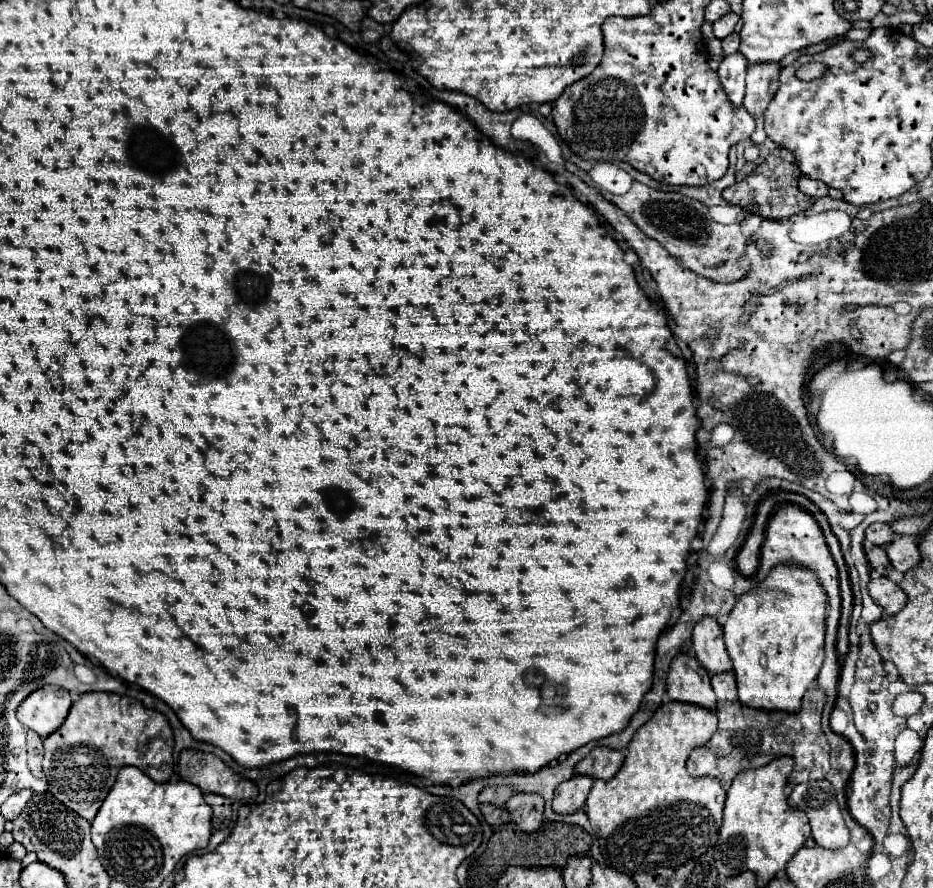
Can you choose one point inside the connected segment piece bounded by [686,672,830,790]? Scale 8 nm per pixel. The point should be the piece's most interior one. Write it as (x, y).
(746, 739)

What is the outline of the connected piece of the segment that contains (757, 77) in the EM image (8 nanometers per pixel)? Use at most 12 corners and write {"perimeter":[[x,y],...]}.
{"perimeter":[[748,66],[744,108],[766,140],[764,110],[778,90],[776,66]]}

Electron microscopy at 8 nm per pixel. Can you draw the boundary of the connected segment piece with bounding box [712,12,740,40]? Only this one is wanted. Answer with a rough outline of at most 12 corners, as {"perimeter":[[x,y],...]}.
{"perimeter":[[728,12],[712,24],[716,38],[726,38],[734,32],[740,16]]}

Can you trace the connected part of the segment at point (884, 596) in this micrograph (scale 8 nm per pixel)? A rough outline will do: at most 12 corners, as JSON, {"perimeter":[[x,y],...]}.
{"perimeter":[[884,576],[870,580],[868,594],[896,614],[906,604],[902,588]]}

